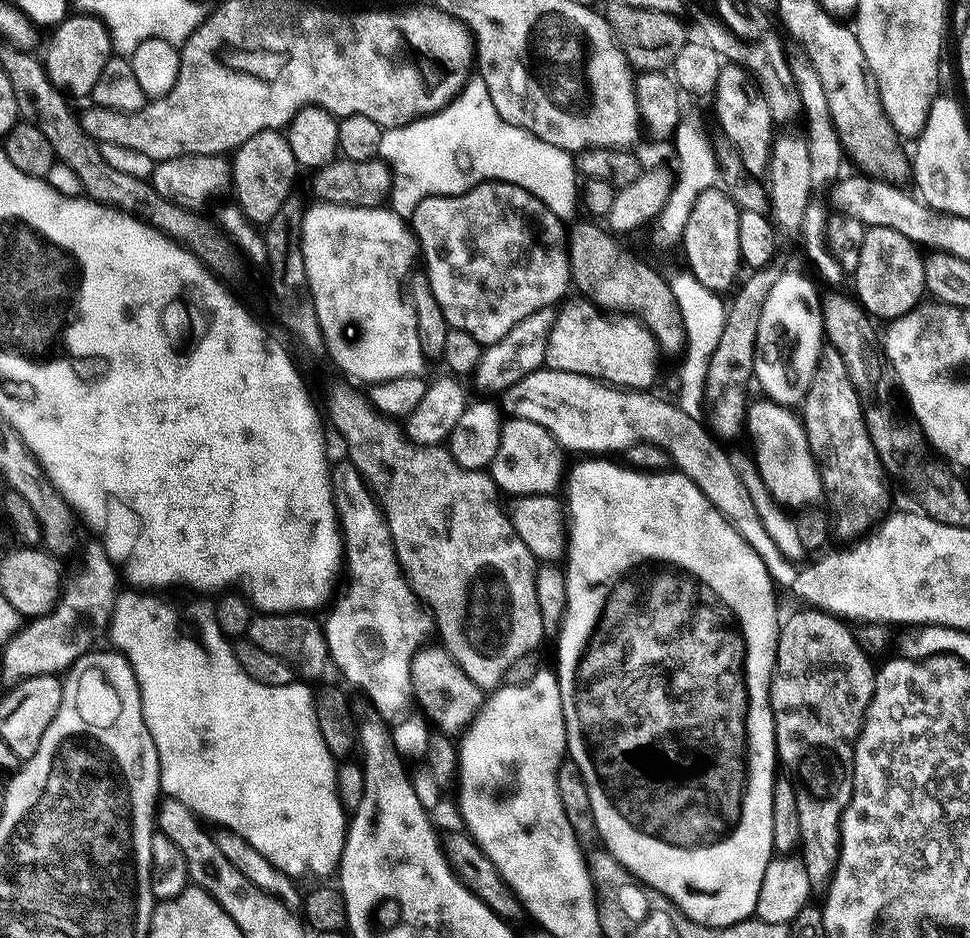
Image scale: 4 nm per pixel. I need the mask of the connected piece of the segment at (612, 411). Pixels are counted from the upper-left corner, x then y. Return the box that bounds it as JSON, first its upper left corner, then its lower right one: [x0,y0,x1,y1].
[502,366,780,570]

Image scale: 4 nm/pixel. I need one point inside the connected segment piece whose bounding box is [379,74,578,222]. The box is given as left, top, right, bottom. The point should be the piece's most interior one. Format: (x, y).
(467, 143)

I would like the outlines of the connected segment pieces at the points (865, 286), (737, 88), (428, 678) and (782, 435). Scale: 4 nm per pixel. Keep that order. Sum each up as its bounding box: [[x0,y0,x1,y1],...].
[[852,226,925,322],[714,63,774,178],[411,648,486,738],[746,398,822,510]]

